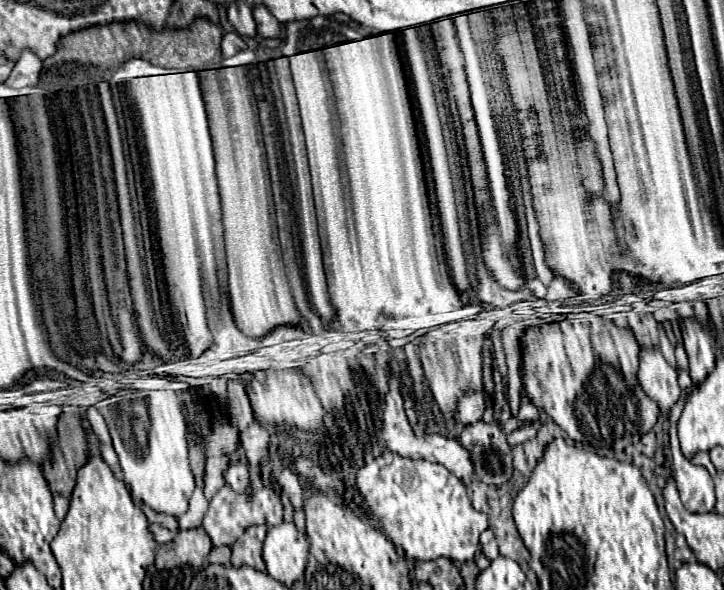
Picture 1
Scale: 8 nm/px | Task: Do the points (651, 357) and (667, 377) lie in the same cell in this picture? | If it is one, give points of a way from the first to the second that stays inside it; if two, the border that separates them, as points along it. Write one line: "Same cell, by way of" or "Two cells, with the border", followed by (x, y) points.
Same cell, by way of (662, 366)

